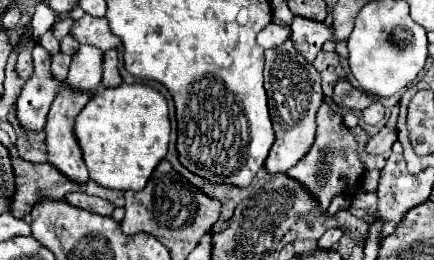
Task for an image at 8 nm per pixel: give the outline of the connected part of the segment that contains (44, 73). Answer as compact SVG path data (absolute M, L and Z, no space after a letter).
M34 44L34 76L22 88L22 94L16 102L16 118L24 132L40 132L46 124L48 108L56 96L58 80L50 74L50 54Z

